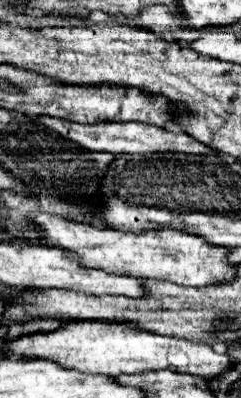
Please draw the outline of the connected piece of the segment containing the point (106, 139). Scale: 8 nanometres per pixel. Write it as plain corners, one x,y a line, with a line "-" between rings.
35,117
35,121
51,131
57,131
59,135
63,135
65,139
77,143
79,147
87,149
87,151
105,151
105,153
113,153
113,155
121,155
121,153
139,153
141,155
150,155
153,153
193,153
193,155
207,155
213,153
213,149
205,147
203,143
199,143
197,139
193,139
191,135
187,135
181,129
163,129
163,127
151,127
149,123
111,123
111,121
99,121
93,125
81,125
81,123
73,123
73,121
65,121
65,119
57,119
57,117

